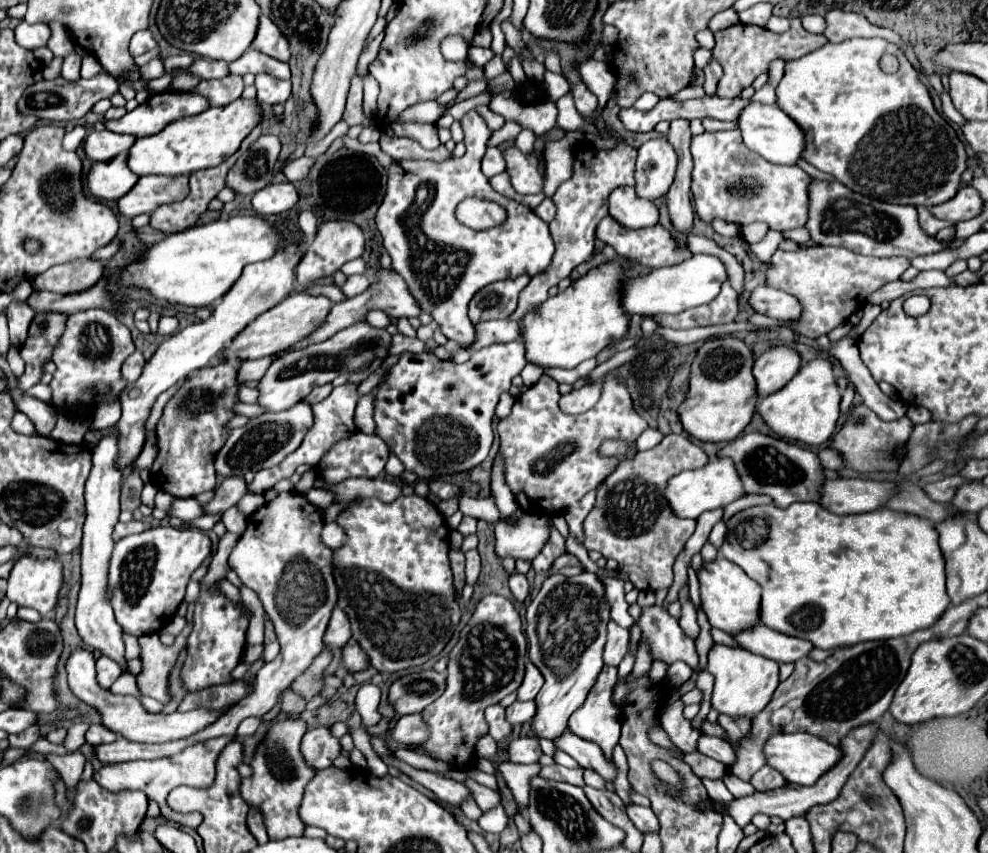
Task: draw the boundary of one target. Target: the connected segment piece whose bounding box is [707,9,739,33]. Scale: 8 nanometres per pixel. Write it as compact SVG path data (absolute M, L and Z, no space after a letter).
M727 9L727 11L721 11L721 13L717 13L711 21L709 21L709 25L707 25L707 29L709 31L719 31L719 29L725 29L725 27L731 27L731 25L735 25L735 23L739 23L739 15L735 13L735 11L731 11L731 9Z

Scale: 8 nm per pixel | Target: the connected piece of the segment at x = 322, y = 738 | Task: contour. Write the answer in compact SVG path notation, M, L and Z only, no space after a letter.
M327 727L307 731L301 741L301 755L307 761L307 765L313 767L315 771L331 767L339 753L341 753L339 739L335 739Z

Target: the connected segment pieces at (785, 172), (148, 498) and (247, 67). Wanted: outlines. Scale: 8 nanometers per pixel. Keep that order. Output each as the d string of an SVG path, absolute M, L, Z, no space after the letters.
M739 129L695 135L691 141L691 155L691 193L695 211L701 221L711 223L713 219L723 219L737 225L765 221L771 229L777 231L797 229L807 223L807 185L811 177L797 165L775 165L749 151L741 141Z
M147 482L141 492L141 502L151 508L155 507L155 496L159 489L151 482Z
M247 49L237 61L229 63L229 73L235 75L245 75L245 73L269 73L273 77L279 79L289 79L291 77L291 69L287 67L287 63L271 59L269 55L255 51L255 49Z

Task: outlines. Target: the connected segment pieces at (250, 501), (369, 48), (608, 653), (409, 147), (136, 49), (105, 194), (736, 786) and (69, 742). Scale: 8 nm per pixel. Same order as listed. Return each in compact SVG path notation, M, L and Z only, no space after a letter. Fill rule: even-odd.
M247 491L241 498L236 507L243 513L246 518L249 518L256 510L266 503L263 495L257 495Z
M383 31L378 34L369 45L363 47L357 65L357 74L360 78L363 78L366 74L369 74L368 66L376 59L384 36L385 32Z
M609 621L609 635L607 635L603 661L607 665L619 667L619 663L623 661L623 657L627 653L627 645L629 645L629 631L619 627L615 621Z
M383 129L381 131L379 145L381 145L383 153L387 153L391 157L403 157L403 159L427 159L427 157L443 157L445 159L449 155L445 145L439 145L433 151L425 151L417 141L395 137L391 133L391 129Z
M145 29L145 31L137 31L137 33L133 35L129 51L131 51L131 55L137 57L137 55L149 51L149 49L155 49L155 47L157 47L157 41L155 41L153 33L151 33L149 29Z
M127 153L117 155L111 161L95 163L87 175L91 195L103 201L121 199L135 183L139 181L139 175L133 175L133 171L127 167Z
M729 773L723 777L723 783L725 783L727 789L733 793L733 797L745 797L745 795L753 795L753 793L755 793L755 789L753 789L751 783L745 783L745 781L741 781L739 777L733 777L733 775L729 775Z
M75 723L75 725L71 725L71 727L67 729L67 737L65 737L65 741L63 741L65 749L69 749L69 751L79 749L79 747L85 743L85 731L87 731L87 729L89 729L87 723Z

